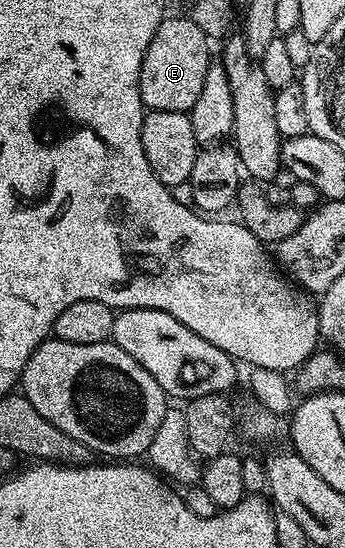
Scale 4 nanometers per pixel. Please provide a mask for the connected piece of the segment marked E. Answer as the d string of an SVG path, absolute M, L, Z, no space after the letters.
M187 17L164 18L158 25L158 33L154 33L154 41L146 49L146 57L142 57L140 70L140 96L148 111L169 111L185 113L192 110L194 101L202 93L202 84L206 81L206 69L214 61L214 55L208 52L210 40L194 21Z

